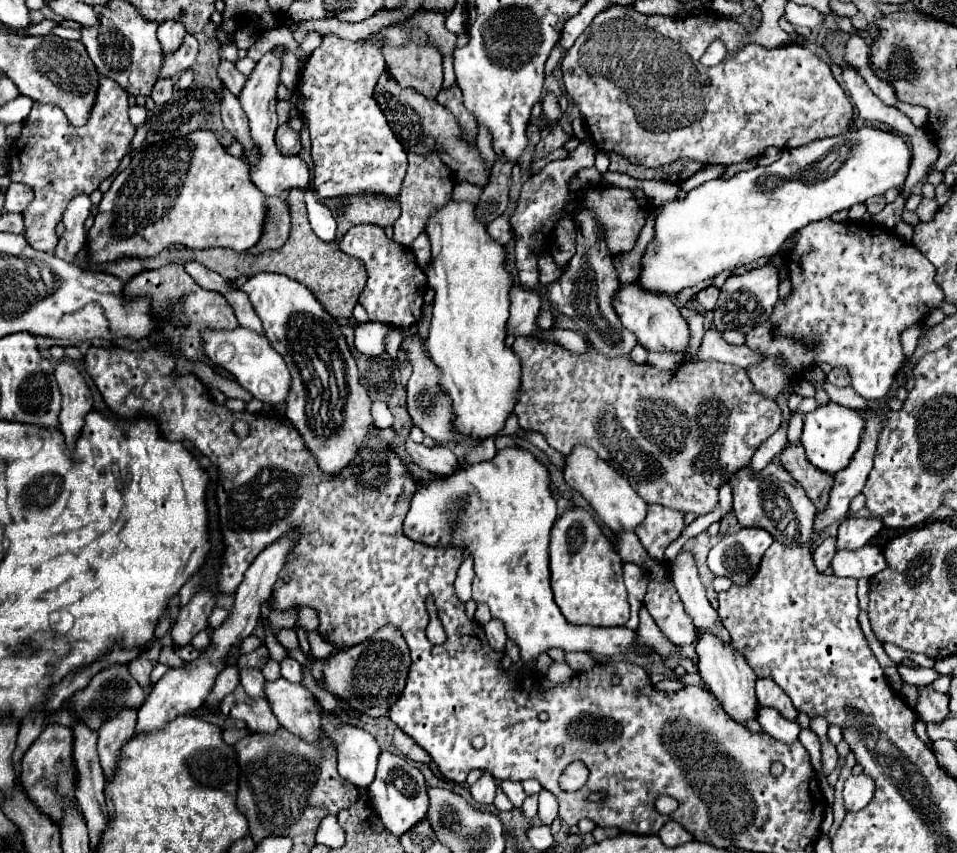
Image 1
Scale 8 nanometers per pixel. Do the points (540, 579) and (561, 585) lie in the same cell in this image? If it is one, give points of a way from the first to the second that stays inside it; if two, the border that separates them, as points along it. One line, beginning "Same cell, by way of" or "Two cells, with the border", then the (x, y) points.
Two cells, with the border (553, 526), (550, 531), (549, 540), (549, 570), (554, 601), (556, 601), (556, 605), (560, 608), (562, 615), (567, 617), (569, 622), (598, 626)

